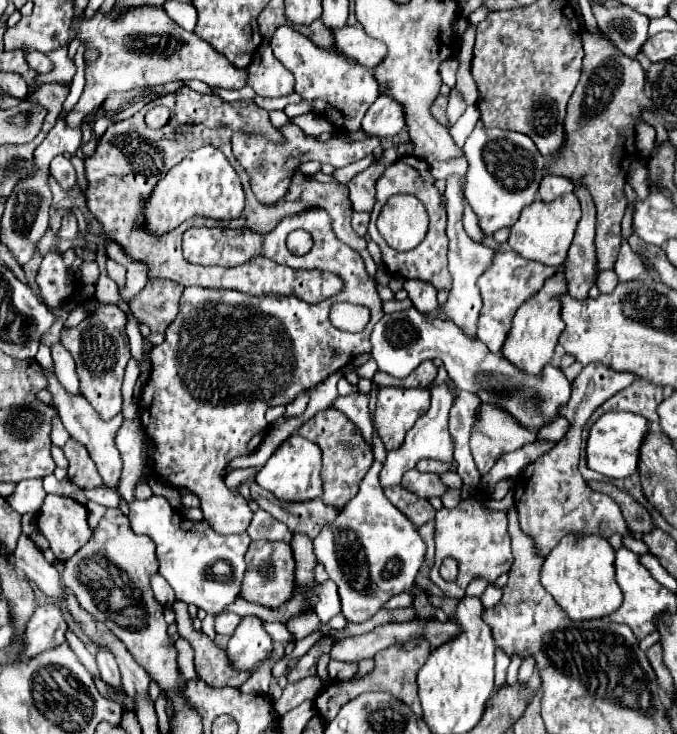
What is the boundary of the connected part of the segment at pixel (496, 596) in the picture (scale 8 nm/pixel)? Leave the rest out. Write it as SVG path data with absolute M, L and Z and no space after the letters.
M490 583L484 593L482 593L482 603L486 605L486 607L492 607L496 601L500 603L500 599L502 599L502 589L496 585L496 583Z

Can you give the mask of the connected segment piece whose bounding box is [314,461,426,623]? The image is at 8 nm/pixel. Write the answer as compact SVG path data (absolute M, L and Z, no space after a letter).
M374 461L370 471L366 473L366 479L362 481L360 493L354 499L350 499L350 503L340 511L338 519L332 525L326 525L320 531L320 535L314 539L314 555L326 567L330 579L338 585L342 615L352 623L362 623L370 619L378 609L384 607L384 603L390 597L414 587L414 577L420 565L424 563L426 545L420 539L416 527L384 497L380 477L378 477L380 471L382 471L382 463Z

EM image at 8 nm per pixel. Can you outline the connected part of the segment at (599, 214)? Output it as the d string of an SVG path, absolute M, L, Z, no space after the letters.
M582 31L584 67L582 77L570 97L566 115L566 135L570 143L562 147L552 161L550 173L568 177L588 187L596 203L596 253L598 267L612 269L620 251L620 221L628 205L624 185L632 161L638 159L636 149L636 125L642 123L642 111L654 111L654 105L646 93L644 69L636 59L630 59L618 51L618 47L600 31Z

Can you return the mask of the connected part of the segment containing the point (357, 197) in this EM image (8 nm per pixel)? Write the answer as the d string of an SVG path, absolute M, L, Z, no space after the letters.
M397 147L384 150L382 159L370 165L366 171L356 173L348 183L350 201L354 211L372 211L376 203L376 181L384 175L384 171L394 165L398 159Z

